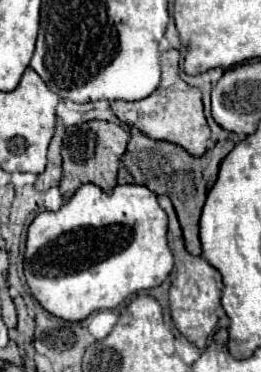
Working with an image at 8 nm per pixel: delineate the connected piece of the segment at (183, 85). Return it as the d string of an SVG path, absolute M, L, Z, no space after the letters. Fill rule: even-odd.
M167 50L161 54L161 84L159 88L137 102L123 102L123 100L115 100L111 102L111 110L115 112L115 116L129 124L135 126L137 130L141 130L145 136L153 138L153 140L167 140L173 142L181 148L185 148L191 156L203 156L207 150L207 140L211 136L209 124L205 120L203 114L203 102L201 102L201 90L195 86L189 86L187 82L181 80L179 76L179 52L177 50Z

